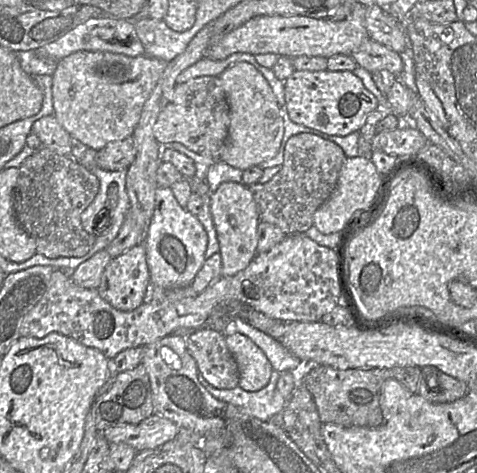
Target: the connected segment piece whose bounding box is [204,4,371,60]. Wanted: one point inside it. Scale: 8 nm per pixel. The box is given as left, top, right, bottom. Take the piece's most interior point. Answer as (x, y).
(289, 36)

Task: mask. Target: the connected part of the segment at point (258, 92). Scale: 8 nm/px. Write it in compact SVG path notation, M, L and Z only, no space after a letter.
M239 62L219 75L230 107L228 137L219 160L242 171L275 157L282 144L284 120L265 77L251 64Z

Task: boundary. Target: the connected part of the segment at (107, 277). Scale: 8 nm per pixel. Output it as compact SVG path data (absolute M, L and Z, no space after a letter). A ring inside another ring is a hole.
M144 243L113 257L99 287L101 297L121 311L131 311L146 301L151 285Z

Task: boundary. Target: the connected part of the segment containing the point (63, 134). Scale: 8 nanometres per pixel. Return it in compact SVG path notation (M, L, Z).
M53 115L44 116L35 121L31 133L39 138L42 147L58 154L71 155L75 150L76 146L72 137Z

